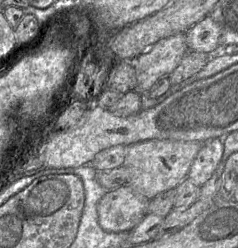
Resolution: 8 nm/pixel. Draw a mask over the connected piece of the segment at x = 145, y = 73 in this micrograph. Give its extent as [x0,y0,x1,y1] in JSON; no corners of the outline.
[131,33,189,96]

